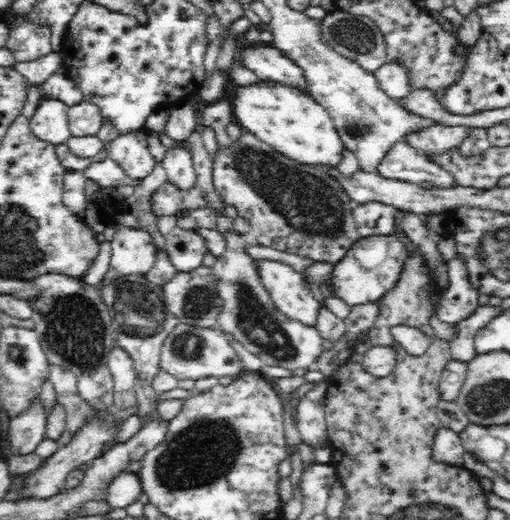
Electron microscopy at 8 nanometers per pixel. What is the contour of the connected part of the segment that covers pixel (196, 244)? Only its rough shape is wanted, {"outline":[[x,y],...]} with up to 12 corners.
{"outline":[[162,213],[156,228],[178,273],[202,266],[209,250],[204,238]]}

